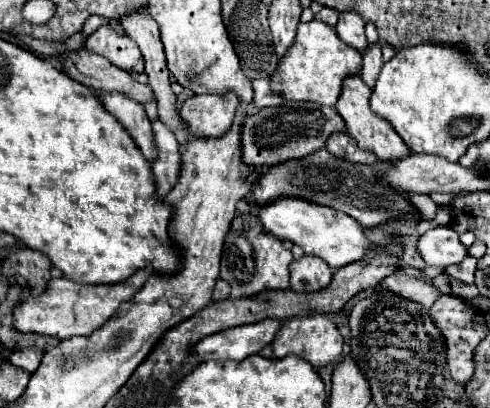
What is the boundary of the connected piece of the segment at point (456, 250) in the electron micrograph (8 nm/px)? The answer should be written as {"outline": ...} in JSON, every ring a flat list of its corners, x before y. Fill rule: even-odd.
{"outline":[[438,225,428,229,418,241,418,251,428,265,436,267,460,263,468,255,468,249,460,243,458,233,450,225]]}

